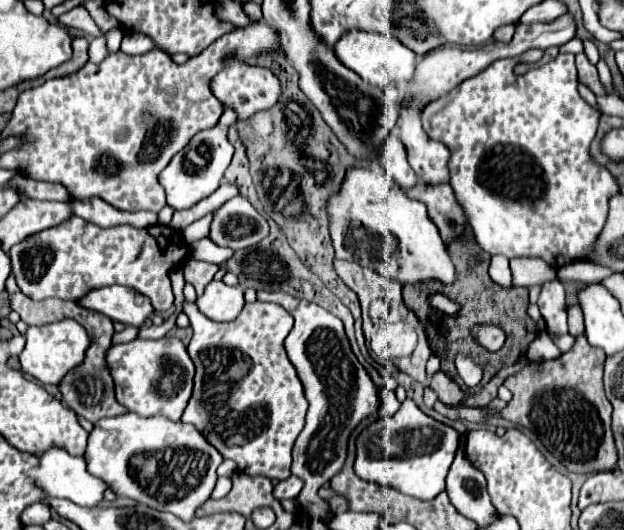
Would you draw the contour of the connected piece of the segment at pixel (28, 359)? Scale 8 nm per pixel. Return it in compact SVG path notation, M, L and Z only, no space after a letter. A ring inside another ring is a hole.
M62 320L54 324L44 324L44 326L30 326L24 336L26 336L26 348L18 356L22 370L44 384L58 384L62 380L62 374L82 364L86 348L90 346L90 338L86 330L82 330L82 326L78 326L78 322L74 320Z

